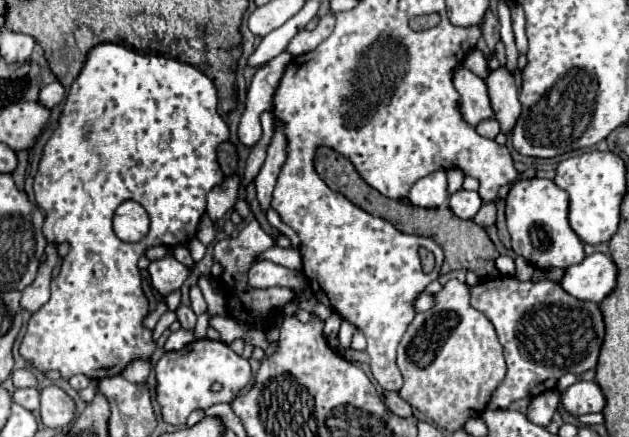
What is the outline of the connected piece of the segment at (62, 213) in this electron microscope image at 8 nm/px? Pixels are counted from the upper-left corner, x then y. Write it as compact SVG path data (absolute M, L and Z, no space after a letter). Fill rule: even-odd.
M99 44L95 46L89 56L87 62L81 70L81 74L77 76L77 80L71 84L69 92L67 92L67 100L59 118L59 128L53 132L53 136L49 138L49 142L45 144L45 152L33 182L33 190L35 190L35 200L37 204L43 208L45 212L45 224L43 224L43 234L47 238L47 242L53 244L63 244L67 242L69 254L63 258L61 264L61 272L59 276L51 282L51 300L41 306L37 312L31 314L31 320L27 324L27 334L19 346L19 354L25 358L27 364L31 364L33 368L37 368L39 372L47 372L47 370L59 370L63 374L65 380L69 380L75 374L85 374L87 378L105 378L105 376L115 376L119 374L131 360L135 358L149 358L155 352L155 342L151 340L151 330L145 330L141 326L141 320L147 316L149 312L149 302L141 290L141 276L139 276L139 268L137 268L137 260L143 256L143 252L149 246L179 246L179 244L187 244L197 236L197 228L199 222L205 214L205 198L207 194L219 186L223 182L223 172L221 166L217 162L217 146L221 142L225 142L229 138L229 126L223 122L223 118L217 114L217 90L213 86L213 82L195 66L185 64L185 62L177 62L159 54L139 54L131 48L119 46L119 44ZM125 200L135 200L141 202L141 206L147 210L149 218L151 218L151 230L149 234L135 244L129 242L121 242L113 230L111 230L111 218L115 208L125 202Z

